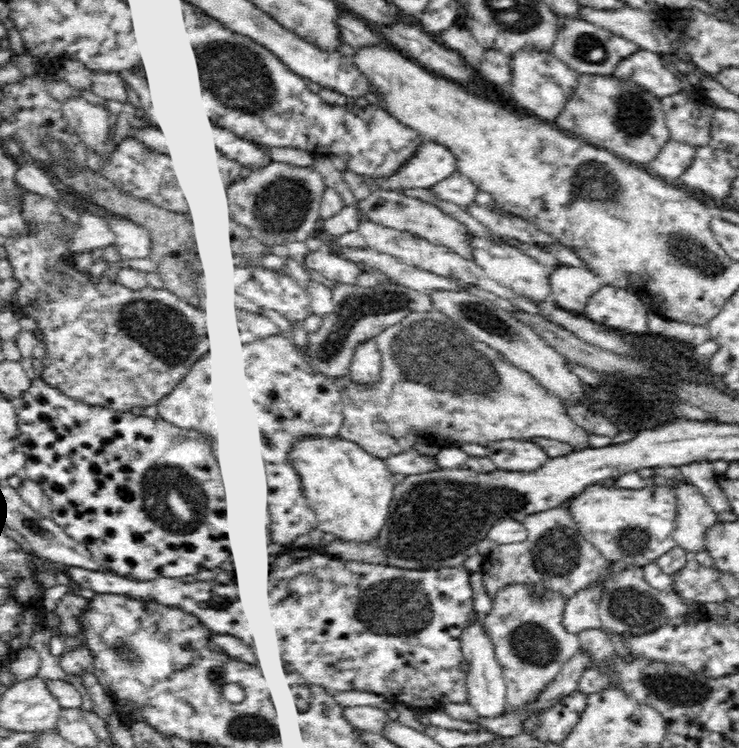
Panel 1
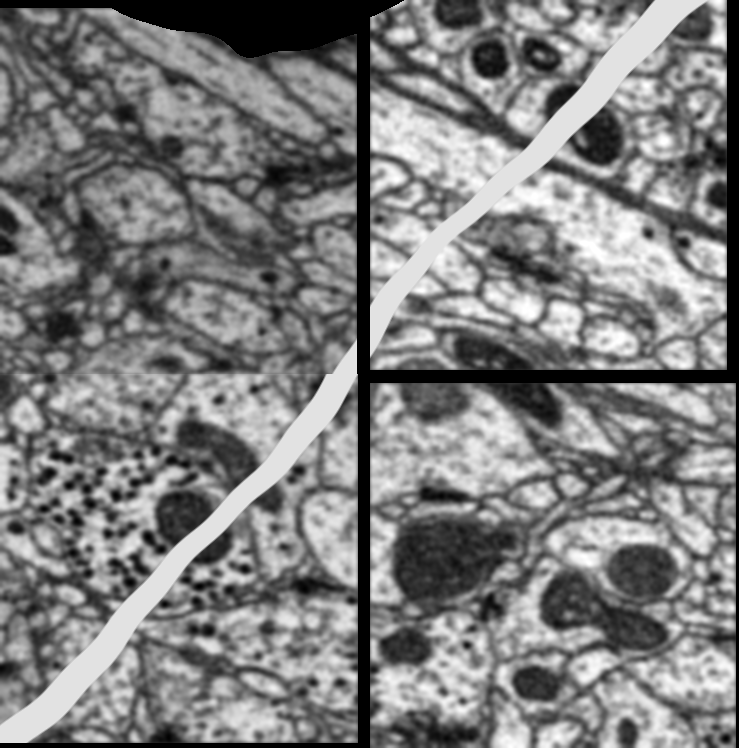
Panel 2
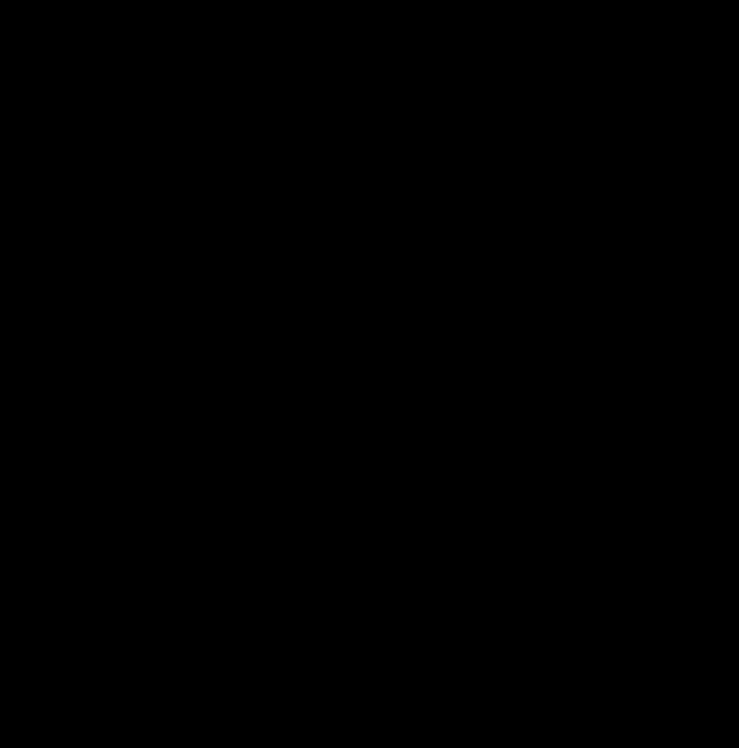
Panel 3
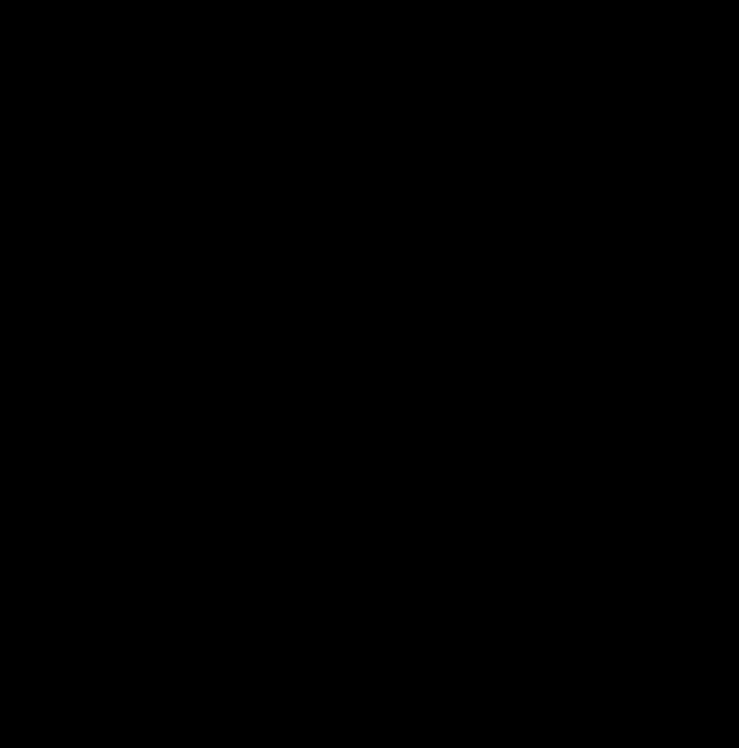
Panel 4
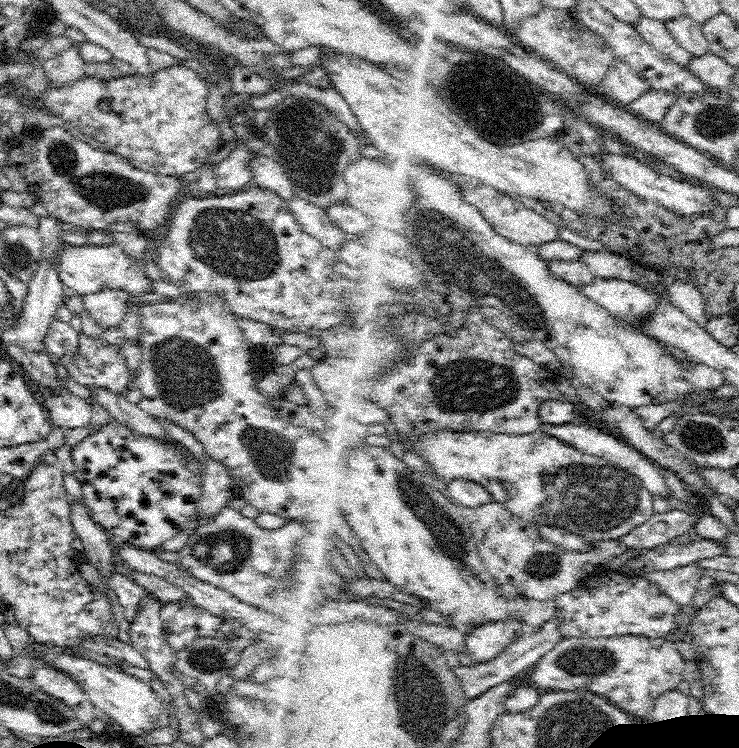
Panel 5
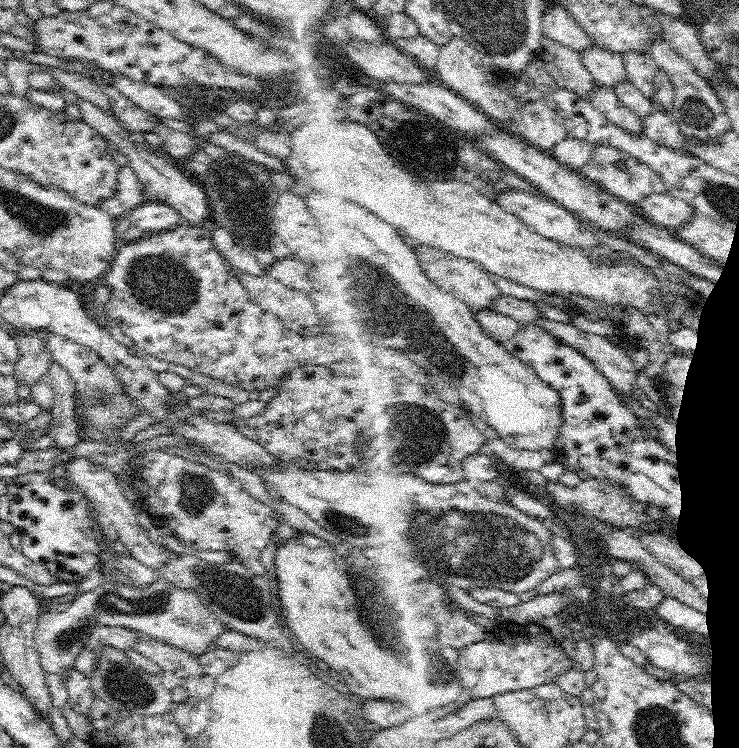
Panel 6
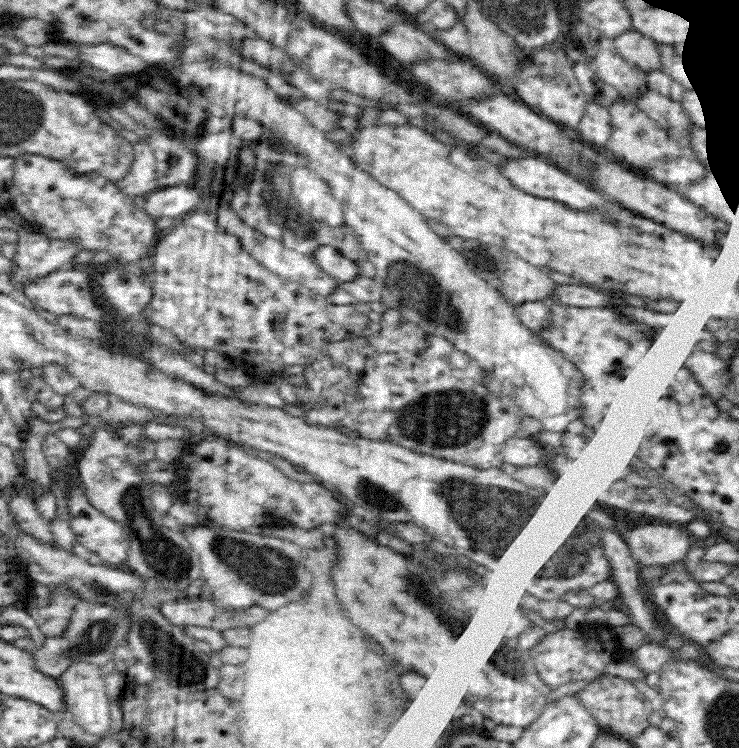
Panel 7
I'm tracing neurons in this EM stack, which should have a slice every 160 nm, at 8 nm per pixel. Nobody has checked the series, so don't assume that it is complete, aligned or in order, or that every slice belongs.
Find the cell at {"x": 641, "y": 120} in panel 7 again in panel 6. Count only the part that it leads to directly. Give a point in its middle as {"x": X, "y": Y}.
{"x": 621, "y": 175}

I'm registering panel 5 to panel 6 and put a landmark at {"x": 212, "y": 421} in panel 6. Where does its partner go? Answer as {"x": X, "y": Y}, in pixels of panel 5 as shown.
{"x": 283, "y": 380}

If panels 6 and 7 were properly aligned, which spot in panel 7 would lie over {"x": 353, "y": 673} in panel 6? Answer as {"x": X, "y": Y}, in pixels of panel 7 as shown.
{"x": 397, "y": 645}

